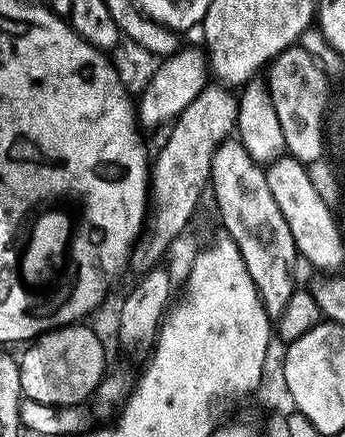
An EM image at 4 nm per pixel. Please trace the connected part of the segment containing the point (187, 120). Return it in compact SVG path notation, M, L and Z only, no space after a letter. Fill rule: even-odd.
M211 81L207 83L206 88L200 93L196 93L196 101L192 101L192 105L188 105L188 109L181 111L177 119L173 120L172 126L169 128L170 139L166 139L162 143L162 148L158 151L158 156L155 154L152 159L152 166L150 169L150 198L148 200L148 226L143 230L140 236L140 242L135 246L134 253L132 256L132 267L133 270L138 270L138 273L145 273L151 271L152 268L159 266L165 260L166 251L169 249L169 245L175 240L176 235L180 233L186 225L192 222L195 218L194 210L198 207L198 202L202 199L202 193L206 193L208 189L208 184L210 182L210 170L212 169L212 153L216 153L216 149L219 144L225 139L231 138L235 134L236 128L238 126L238 95L235 94L233 90L227 84L219 83L217 81Z

